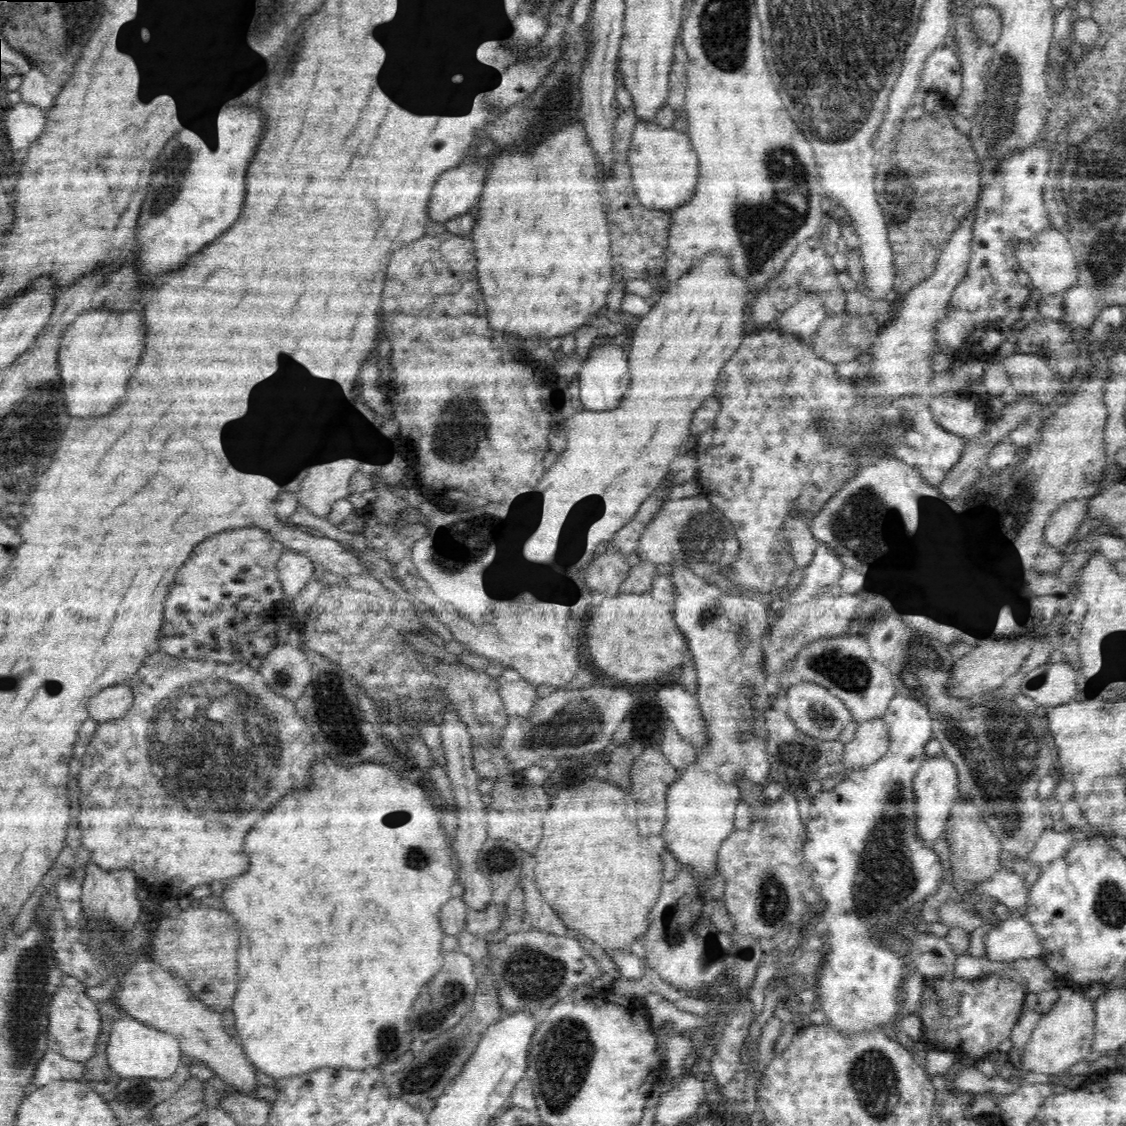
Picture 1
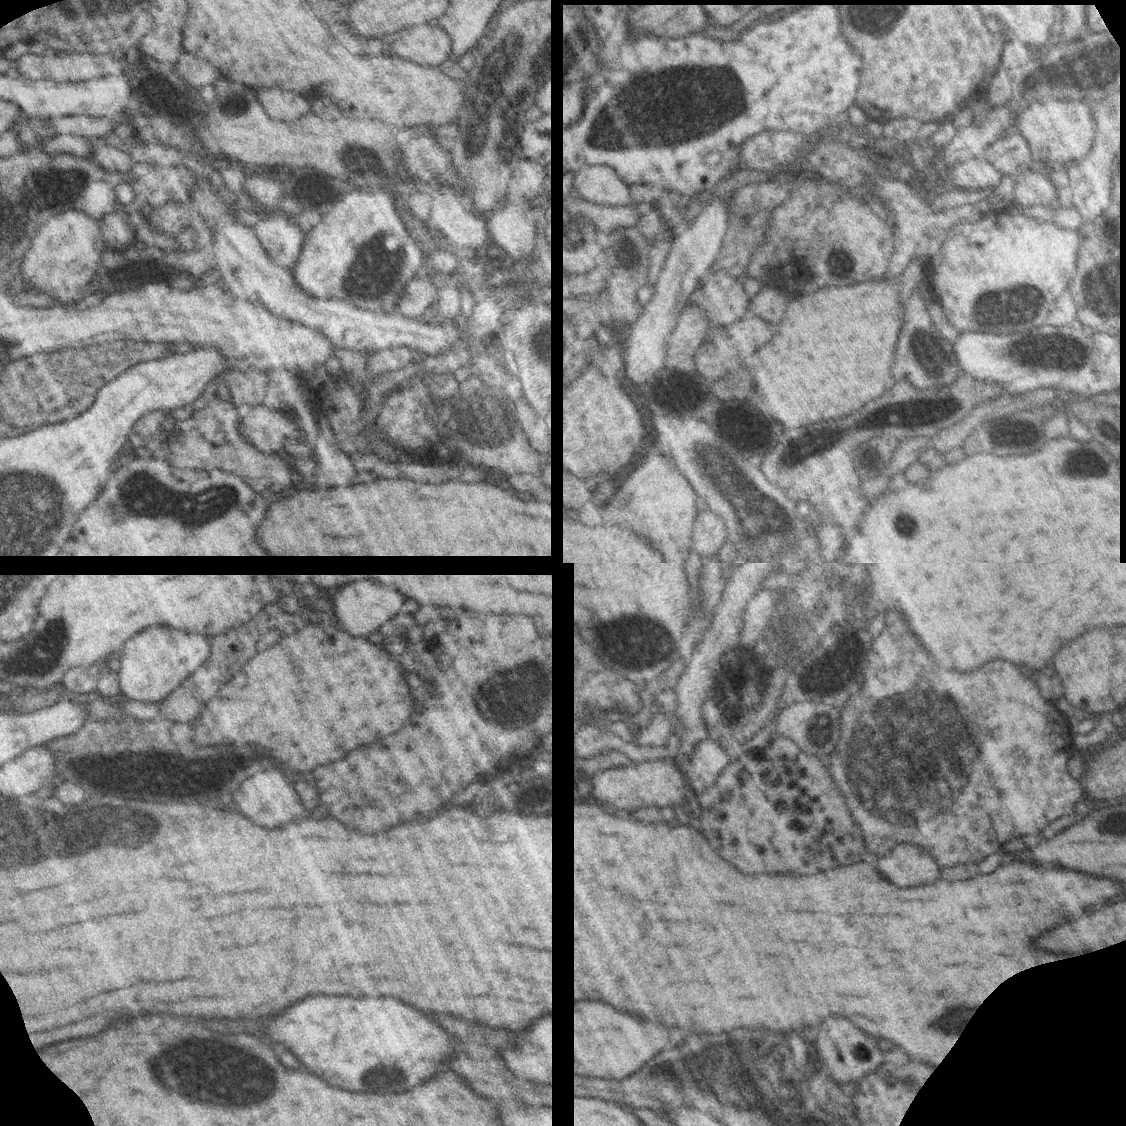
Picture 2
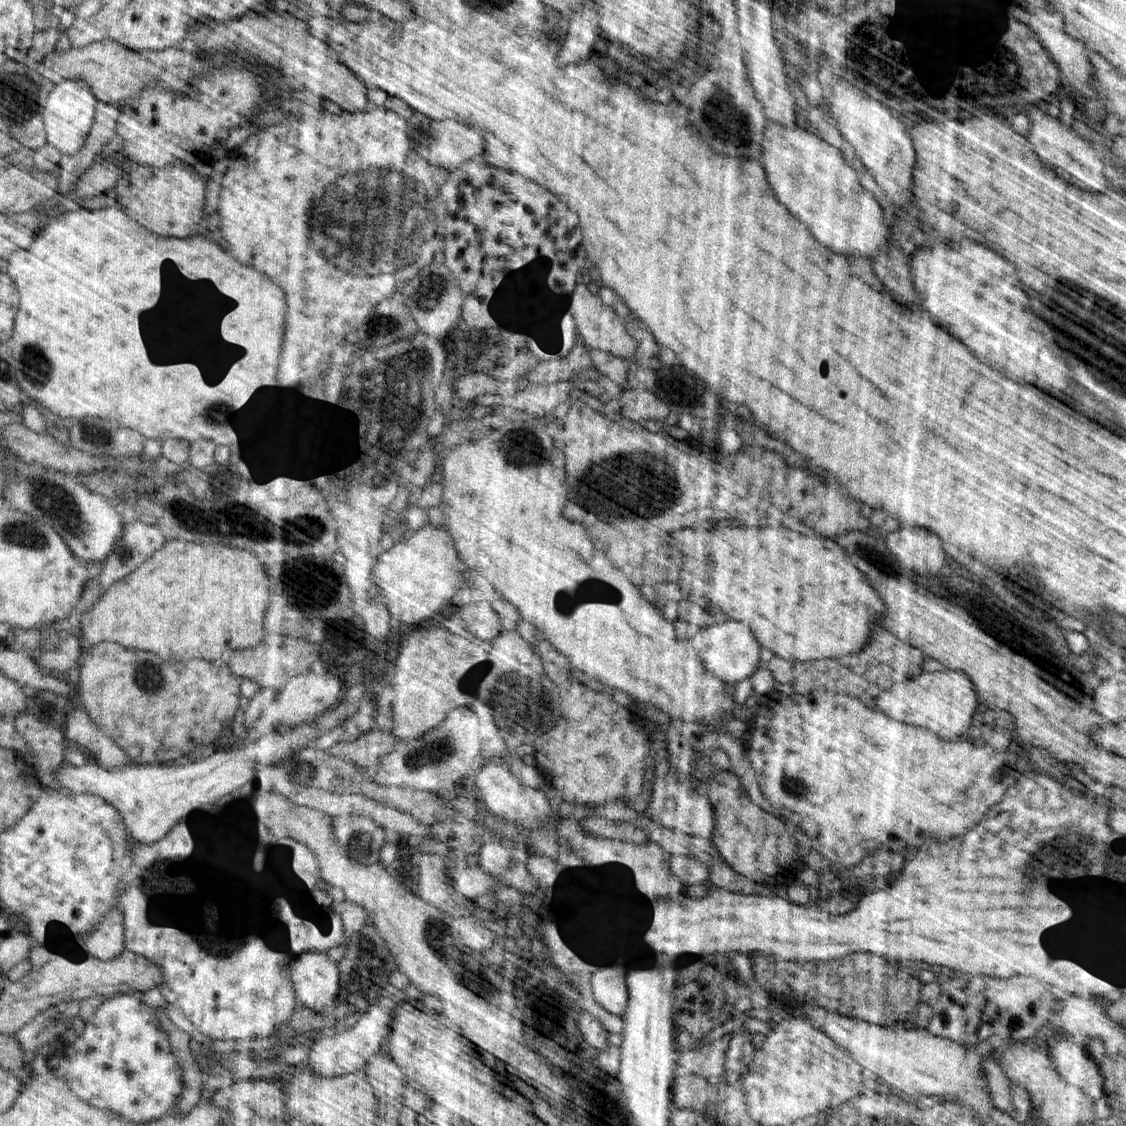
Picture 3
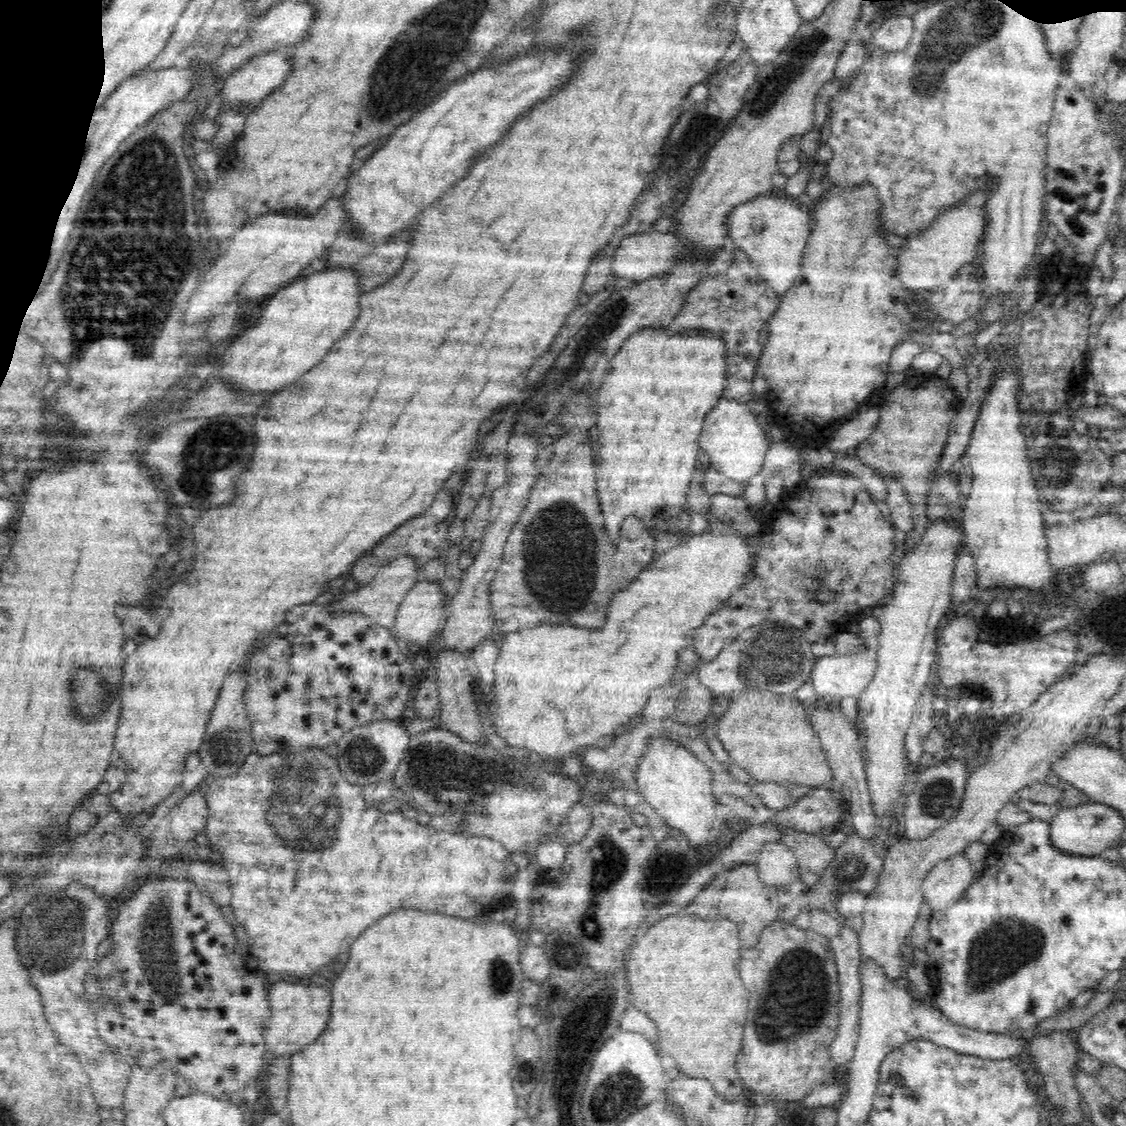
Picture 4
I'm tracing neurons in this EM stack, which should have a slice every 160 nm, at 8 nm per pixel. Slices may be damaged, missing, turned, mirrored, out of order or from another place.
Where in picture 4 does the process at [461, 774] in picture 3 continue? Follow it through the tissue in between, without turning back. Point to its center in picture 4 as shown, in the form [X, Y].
[844, 745]

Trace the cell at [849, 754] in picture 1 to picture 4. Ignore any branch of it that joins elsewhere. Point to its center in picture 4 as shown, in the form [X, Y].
[950, 878]

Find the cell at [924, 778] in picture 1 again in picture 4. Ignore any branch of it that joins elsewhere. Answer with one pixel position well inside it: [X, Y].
[1087, 830]

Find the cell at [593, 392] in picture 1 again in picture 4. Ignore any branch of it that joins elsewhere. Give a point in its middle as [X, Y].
[737, 446]

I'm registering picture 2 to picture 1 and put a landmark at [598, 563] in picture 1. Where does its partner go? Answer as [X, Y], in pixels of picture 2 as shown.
[541, 499]

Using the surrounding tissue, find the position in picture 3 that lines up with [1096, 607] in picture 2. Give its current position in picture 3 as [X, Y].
[139, 247]

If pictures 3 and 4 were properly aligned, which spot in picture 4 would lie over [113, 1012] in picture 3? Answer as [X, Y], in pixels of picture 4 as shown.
[1101, 1045]

